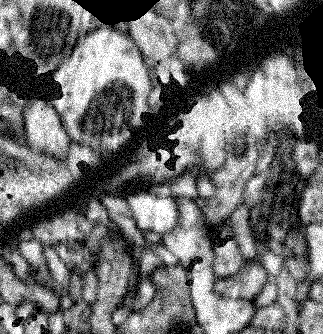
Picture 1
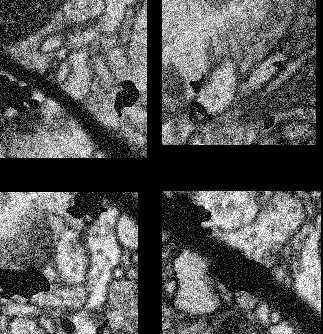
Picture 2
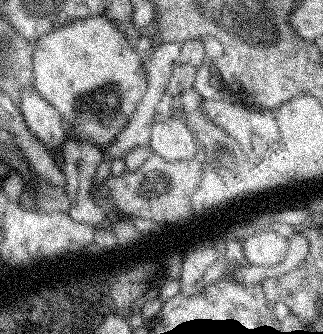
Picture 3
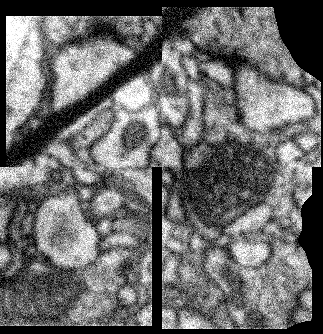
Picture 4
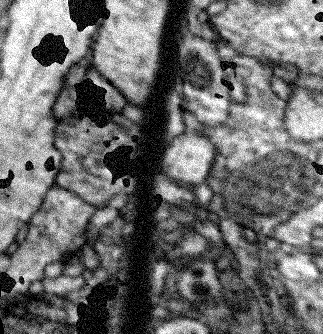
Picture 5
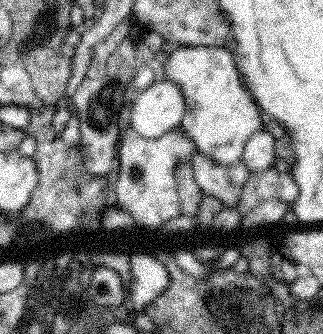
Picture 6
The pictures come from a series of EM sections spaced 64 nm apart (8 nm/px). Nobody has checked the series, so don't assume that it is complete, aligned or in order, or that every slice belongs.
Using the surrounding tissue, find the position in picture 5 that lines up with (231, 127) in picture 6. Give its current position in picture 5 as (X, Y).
(123, 75)

